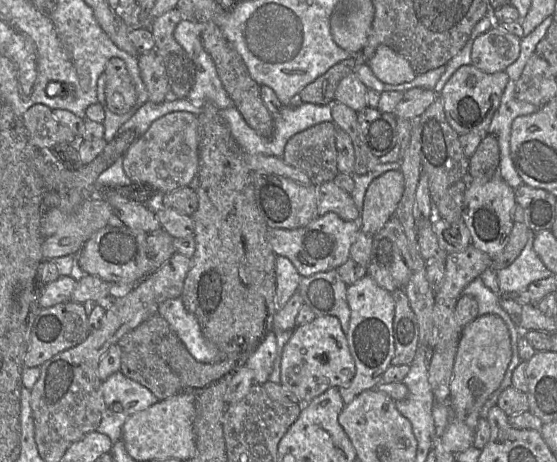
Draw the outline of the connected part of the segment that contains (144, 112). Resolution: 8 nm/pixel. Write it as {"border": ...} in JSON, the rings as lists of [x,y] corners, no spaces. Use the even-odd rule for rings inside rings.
{"border":[[[187,99],[165,100],[161,103],[147,101],[120,127],[118,133],[133,130],[138,137],[140,137],[148,130],[155,120],[176,111],[186,111],[197,116],[201,108],[195,107]]]}

